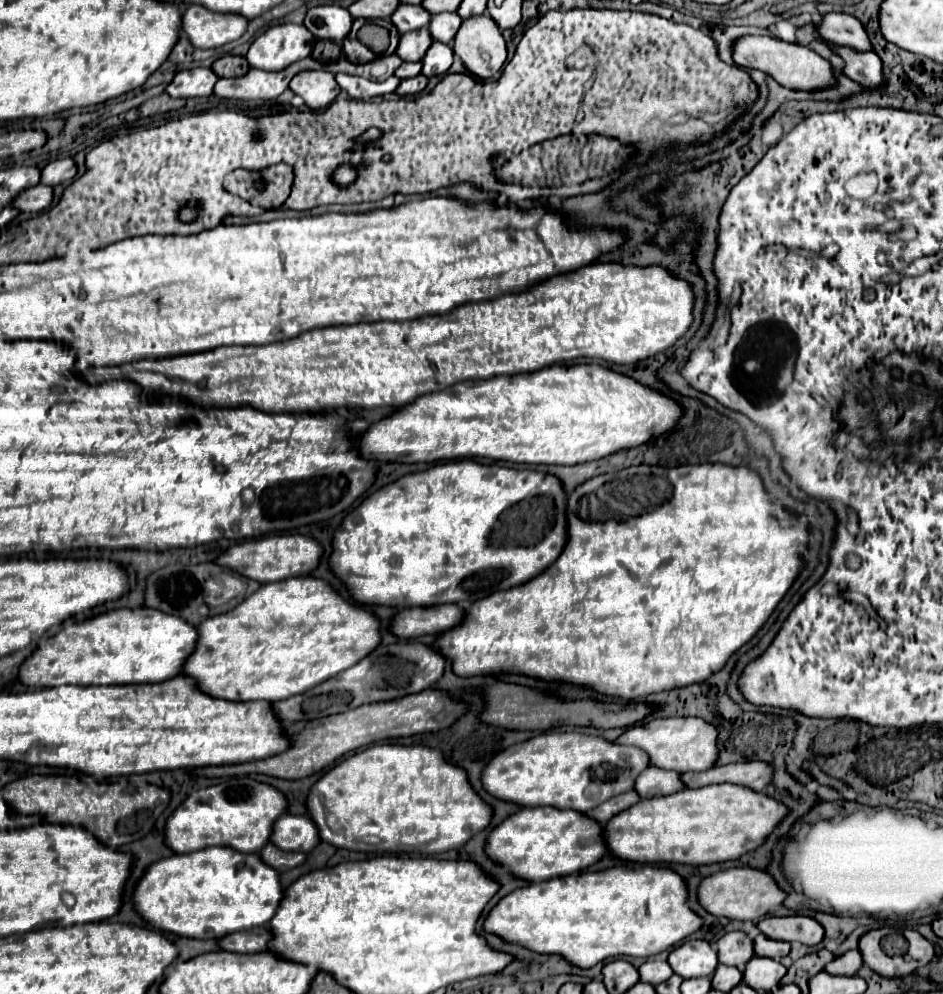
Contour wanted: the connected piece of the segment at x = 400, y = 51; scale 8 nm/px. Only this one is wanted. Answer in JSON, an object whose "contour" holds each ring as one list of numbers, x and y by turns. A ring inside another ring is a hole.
{"contour":[[420,28,416,32,408,32,404,36,400,36,400,42,398,42,398,48,396,48,396,54,402,58,402,60,410,60,410,62,420,62,426,54,426,50,430,48,430,32,428,28]]}

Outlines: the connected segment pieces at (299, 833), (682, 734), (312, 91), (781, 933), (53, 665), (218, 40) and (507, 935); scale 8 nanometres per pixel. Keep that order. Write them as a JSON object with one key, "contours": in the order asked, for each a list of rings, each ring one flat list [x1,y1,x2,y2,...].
{"contours":[[[282,814,272,826,270,842,280,850,292,852,310,852,318,842,318,830,308,816]],[[652,718,634,728,624,730,624,734,620,734,614,740,614,744,642,748,650,758,650,766,684,774,702,772,714,766,714,760,718,756,716,736,718,730,712,724,704,722,702,718]],[[306,70,292,78,290,88,294,94,298,94,306,106,311,110,322,110,334,102,334,98,340,94,340,86,334,80,334,74,324,70]],[[788,916,788,918,764,918,758,922,764,936,782,942,800,942,804,946,816,946,822,942,824,930,808,916]],[[120,608,110,610,80,622,64,622,62,630,50,638,42,646,34,650,18,668,18,680,24,686,44,686,54,688,62,684,74,686,112,686,112,684,146,684,146,682,164,682,180,674,190,650,194,650,196,642,194,626,182,622,180,618,170,618,170,614,162,614,152,608]],[[190,4,182,14,182,32,188,36,190,44,200,50,218,48,238,40,246,32,246,26,246,18,210,14,204,6,194,4]],[[614,866,604,872,582,872,552,878,546,882,518,888,504,896,486,916,482,930,500,936,510,944,520,944,538,954,558,954,576,968,592,968,598,962,618,956,648,958,672,948,702,926,702,918,686,906,688,890,684,880,668,870,656,866]]]}

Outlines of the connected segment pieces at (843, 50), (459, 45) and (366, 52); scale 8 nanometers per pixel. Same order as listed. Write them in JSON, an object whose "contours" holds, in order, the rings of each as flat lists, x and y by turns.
{"contours":[[[828,44,828,48,844,60,842,74,852,78,860,86,874,88,884,82,882,60,874,52,858,52,850,50,848,46,834,46,834,44]],[[478,14,474,18,462,20,462,26,454,38,452,50,462,60,468,74,478,76,488,82,496,82,500,78,500,70,502,70,502,64,506,62,506,54,508,54,502,32,496,26,496,22,492,20,492,16,488,16,488,14]],[[356,38,344,40,344,54,346,54,346,58,350,58,350,62,356,62,356,64,366,64,376,58,376,54,370,48,366,48,364,44,360,44]]]}

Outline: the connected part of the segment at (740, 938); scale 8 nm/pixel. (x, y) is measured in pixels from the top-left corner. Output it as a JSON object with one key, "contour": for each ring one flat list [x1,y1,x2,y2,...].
{"contour":[[728,932,716,942,718,962,744,970,746,962,754,956,754,942,744,932]]}

